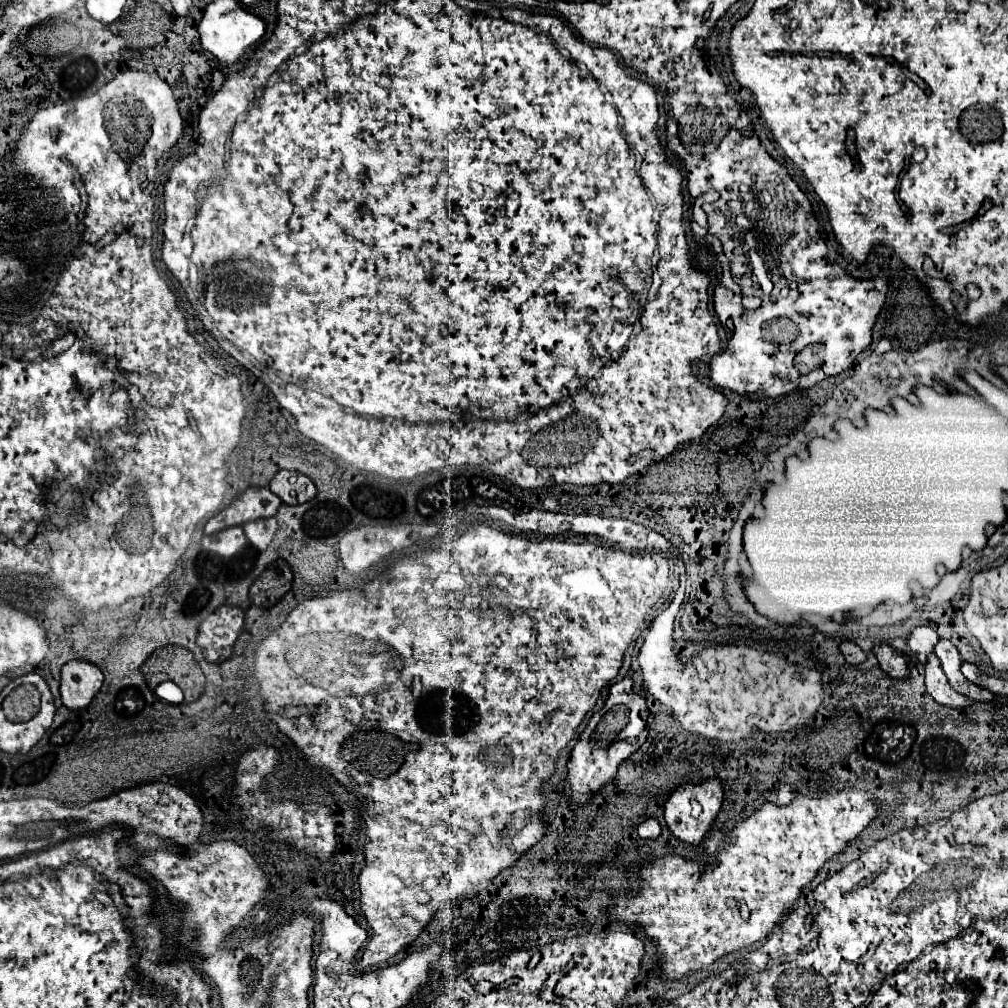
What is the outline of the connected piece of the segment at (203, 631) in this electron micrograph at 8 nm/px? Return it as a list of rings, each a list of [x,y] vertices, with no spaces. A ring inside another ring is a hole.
[[[222,605],[200,625],[196,643],[208,661],[220,663],[232,657],[232,647],[242,633],[244,611],[234,605]]]

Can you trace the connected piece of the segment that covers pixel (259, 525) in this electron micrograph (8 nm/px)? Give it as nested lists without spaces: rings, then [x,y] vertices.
[[[274,517],[270,519],[258,519],[258,521],[250,521],[246,525],[242,525],[244,533],[248,535],[248,541],[258,549],[258,551],[266,551],[278,531],[278,523]]]

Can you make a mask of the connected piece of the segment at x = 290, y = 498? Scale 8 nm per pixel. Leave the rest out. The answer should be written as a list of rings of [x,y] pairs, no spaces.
[[[286,469],[274,475],[274,479],[270,481],[270,491],[276,493],[286,505],[306,503],[316,497],[316,487],[306,475]]]

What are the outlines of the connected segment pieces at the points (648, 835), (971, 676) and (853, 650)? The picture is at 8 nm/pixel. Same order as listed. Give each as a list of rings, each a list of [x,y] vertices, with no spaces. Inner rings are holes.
[[[656,819],[644,821],[644,829],[638,829],[638,835],[644,839],[656,839],[660,835],[660,825]]]
[[[962,663],[962,673],[964,673],[964,677],[968,679],[968,681],[972,681],[972,683],[976,683],[978,685],[978,681],[982,681],[982,677],[986,677],[976,665],[972,665],[972,663]]]
[[[842,641],[840,651],[842,651],[842,655],[846,657],[846,661],[852,663],[852,665],[858,665],[858,663],[862,663],[862,661],[866,659],[864,651],[862,651],[858,645],[854,645],[852,641]]]

